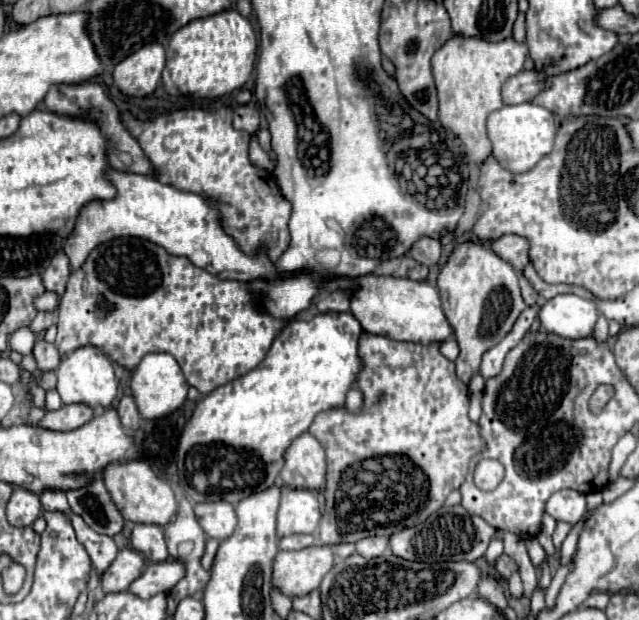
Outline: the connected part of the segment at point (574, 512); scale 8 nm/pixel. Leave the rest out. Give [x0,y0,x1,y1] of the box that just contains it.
[546,489,586,525]

